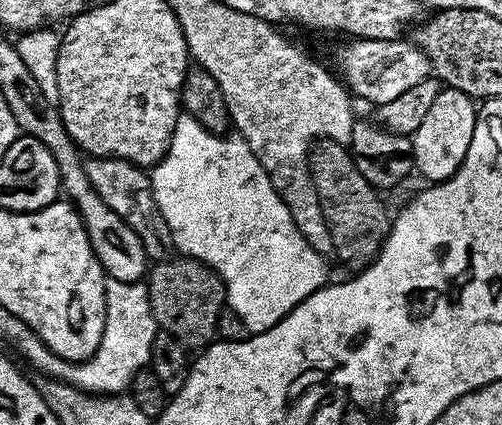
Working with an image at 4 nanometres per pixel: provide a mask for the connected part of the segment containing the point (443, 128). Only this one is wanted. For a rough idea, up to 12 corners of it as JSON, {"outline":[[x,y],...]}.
{"outline":[[441,88],[412,136],[430,183],[454,175],[473,140],[477,110]]}

